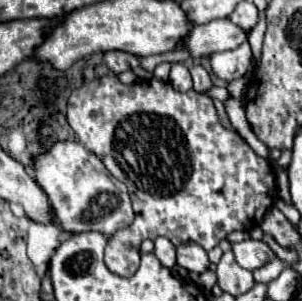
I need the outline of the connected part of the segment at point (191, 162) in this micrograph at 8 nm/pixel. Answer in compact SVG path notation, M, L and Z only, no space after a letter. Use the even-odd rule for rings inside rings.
M106 75L106 77L100 77L100 79L94 79L90 83L84 83L82 87L74 89L70 99L68 99L68 123L70 127L76 131L78 139L82 145L86 145L96 157L102 159L102 163L106 165L106 169L118 179L122 181L128 191L130 191L130 199L132 199L132 205L134 205L134 213L136 213L136 219L130 227L126 229L120 229L118 233L114 233L106 245L106 255L104 255L104 263L108 265L108 269L120 277L132 277L140 265L140 243L144 239L156 239L158 235L162 237L168 237L172 243L182 245L182 243L198 243L202 249L210 251L212 247L216 247L228 233L232 231L250 231L252 227L260 225L262 223L262 217L264 213L272 207L274 199L276 199L276 175L272 173L272 167L270 163L264 159L264 157L258 157L246 143L244 139L236 133L236 131L230 131L226 129L218 115L216 115L216 107L214 103L210 101L210 97L206 95L200 95L196 91L186 91L186 93L180 93L176 89L172 89L170 83L164 83L164 81L156 81L156 79L150 79L150 81L142 81L142 83L132 83L132 85L124 85L118 81L116 75Z

